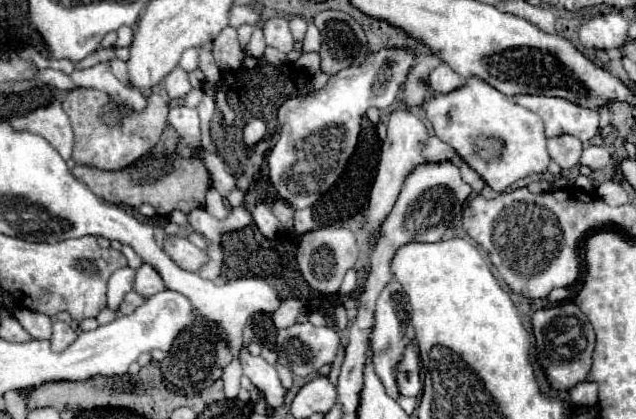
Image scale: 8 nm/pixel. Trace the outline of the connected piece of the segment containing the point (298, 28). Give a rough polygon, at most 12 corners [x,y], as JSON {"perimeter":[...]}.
{"perimeter":[[293,17],[289,21],[293,37],[301,41],[307,29],[303,17]]}

